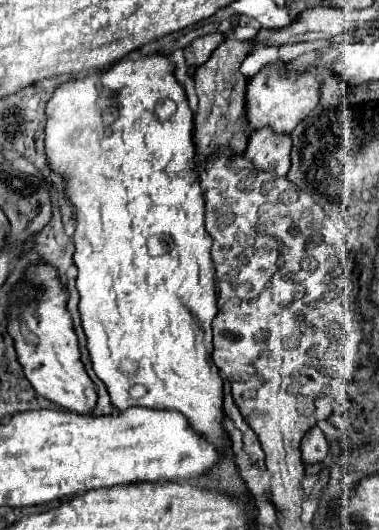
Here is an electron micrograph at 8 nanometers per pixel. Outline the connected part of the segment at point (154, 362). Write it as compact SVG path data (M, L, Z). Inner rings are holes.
M161 52L157 54L143 54L137 60L123 58L111 68L89 74L85 78L77 78L71 82L61 84L53 96L47 102L45 108L47 114L47 124L45 124L45 154L47 154L47 166L57 172L65 180L65 200L71 204L73 214L75 214L75 254L73 262L79 270L77 274L77 290L81 294L79 300L79 314L83 322L83 330L87 336L87 350L93 362L95 374L103 380L107 386L107 392L111 396L111 402L117 410L127 410L129 406L147 406L147 408L159 408L159 410L179 410L189 424L203 434L207 440L211 440L219 450L223 452L221 460L217 466L207 474L207 478L217 480L219 484L215 486L217 490L231 492L231 494L247 494L247 488L243 480L239 478L239 470L233 464L233 456L227 454L229 444L225 442L225 430L223 430L223 382L219 376L217 366L211 360L213 344L211 344L211 322L217 314L217 294L215 294L215 266L211 260L211 246L213 238L205 230L203 222L203 190L199 186L199 172L197 172L197 162L195 162L195 140L193 140L193 110L189 108L187 96L183 86L175 78L175 64ZM133 384L143 384L147 388L145 398L133 400L129 396L129 388Z

